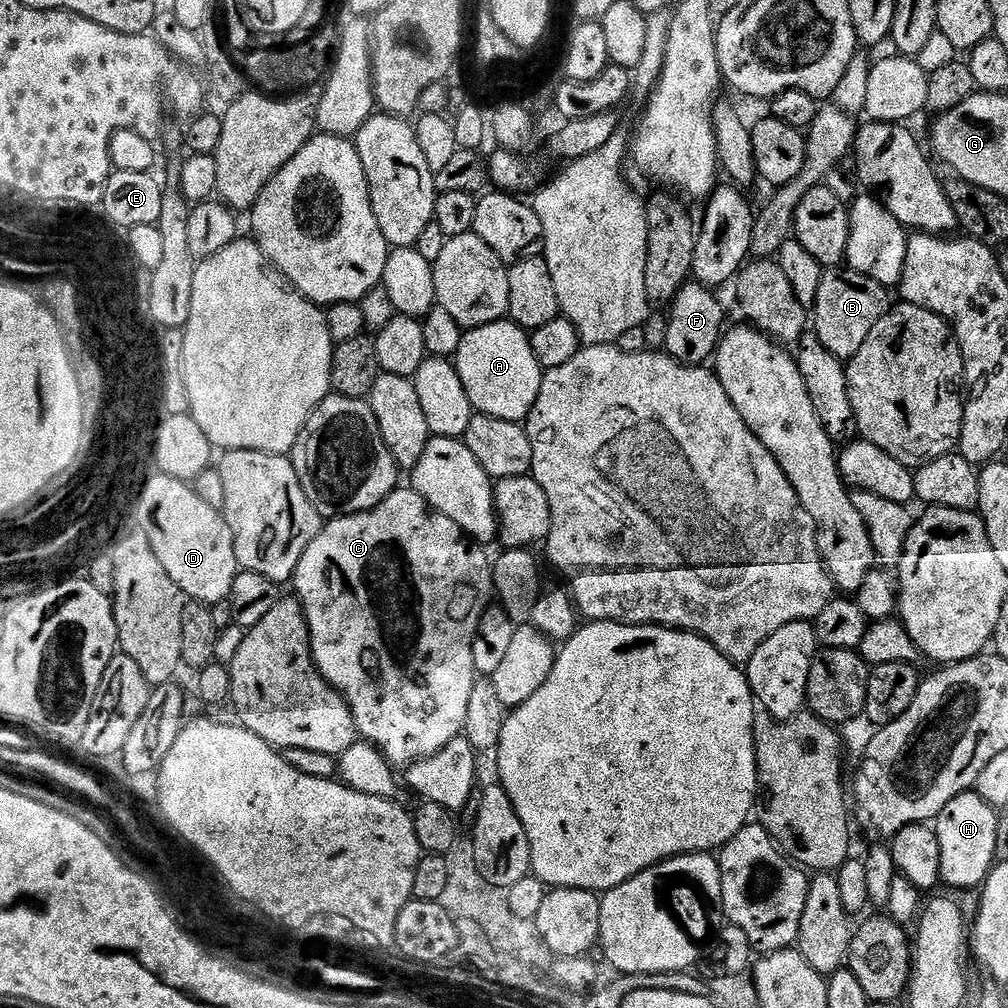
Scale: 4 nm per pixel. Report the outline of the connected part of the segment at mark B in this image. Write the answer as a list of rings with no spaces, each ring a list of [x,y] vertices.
[[[837,266],[825,271],[822,286],[818,286],[818,298],[814,309],[814,334],[838,359],[845,362],[854,358],[862,350],[870,330],[878,326],[884,313],[890,307],[889,289],[883,284],[874,282],[874,278],[854,272],[847,266]]]

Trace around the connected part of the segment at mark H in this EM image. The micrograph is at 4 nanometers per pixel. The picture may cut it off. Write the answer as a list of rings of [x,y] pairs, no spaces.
[[[974,790],[946,802],[934,821],[938,834],[938,847],[942,849],[941,881],[949,889],[979,889],[997,863],[999,815],[997,809],[988,804]]]

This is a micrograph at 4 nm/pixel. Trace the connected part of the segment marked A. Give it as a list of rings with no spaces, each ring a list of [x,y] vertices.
[[[511,319],[490,322],[486,326],[469,328],[454,357],[456,373],[466,386],[466,398],[479,415],[502,418],[515,424],[527,421],[530,410],[538,398],[545,369],[534,358],[529,333]]]

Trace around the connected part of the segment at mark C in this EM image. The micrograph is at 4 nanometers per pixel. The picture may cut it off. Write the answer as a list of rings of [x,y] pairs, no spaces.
[[[408,486],[397,487],[396,491],[391,492],[387,498],[381,502],[377,508],[371,508],[369,512],[359,512],[358,514],[350,514],[349,516],[337,516],[329,519],[323,525],[318,534],[318,538],[314,538],[314,542],[310,542],[310,546],[306,546],[306,554],[302,554],[302,558],[296,567],[296,574],[294,577],[294,585],[296,584],[296,592],[294,592],[295,599],[300,601],[301,606],[304,607],[304,617],[308,623],[308,632],[312,636],[312,660],[316,663],[316,669],[319,670],[321,676],[331,688],[335,688],[348,704],[348,709],[352,711],[352,717],[356,723],[356,731],[361,741],[368,741],[376,747],[382,755],[395,766],[397,769],[407,769],[409,764],[414,762],[422,762],[422,758],[430,758],[432,754],[438,754],[438,750],[442,750],[442,746],[450,746],[450,742],[454,742],[454,738],[462,735],[464,730],[464,723],[466,722],[466,709],[470,703],[470,690],[474,690],[478,673],[474,666],[474,638],[478,630],[478,622],[482,618],[484,611],[493,603],[494,600],[494,585],[492,582],[492,566],[493,561],[488,560],[488,556],[483,547],[477,546],[473,541],[469,540],[464,535],[464,531],[459,528],[454,522],[450,522],[450,518],[446,518],[441,512],[436,512],[428,503],[418,495],[415,490]]]

